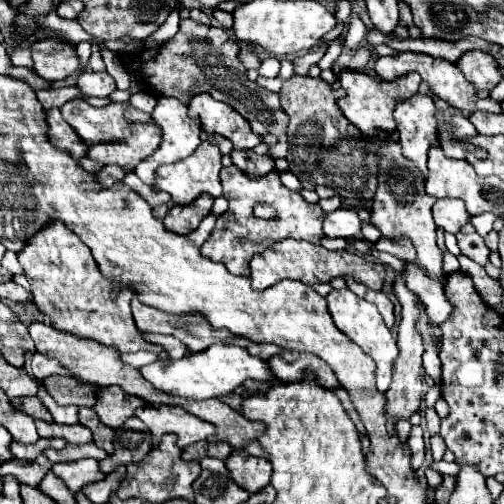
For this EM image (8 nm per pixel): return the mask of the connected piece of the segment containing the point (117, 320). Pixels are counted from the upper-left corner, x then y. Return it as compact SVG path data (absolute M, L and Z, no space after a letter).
M50 221L46 229L34 233L18 253L18 261L30 283L36 307L56 329L116 347L122 353L142 349L154 353L160 351L160 347L146 343L134 325L130 311L130 299L134 291L122 287L118 289L118 297L114 301L110 297L114 281L106 281L106 277L98 273L98 265L94 257L90 257L90 249L86 249L86 245L82 245L82 241L78 241L78 237L74 237L74 233L62 225L62 221Z

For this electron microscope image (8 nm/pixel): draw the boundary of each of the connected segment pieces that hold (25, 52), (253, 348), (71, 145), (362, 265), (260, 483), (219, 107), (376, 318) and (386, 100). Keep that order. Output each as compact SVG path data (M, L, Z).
M14 49L12 55L12 65L20 65L20 67L28 67L32 69L32 57L30 57L30 49Z
M262 343L262 345L250 345L250 347L248 347L248 353L250 353L250 355L262 357L264 361L268 361L272 355L276 355L276 353L280 353L280 351L284 351L284 349L278 349L278 345L266 345L266 343Z
M56 107L46 111L46 123L48 123L48 137L50 137L50 143L54 143L54 147L70 151L72 157L86 155L88 147L78 139L74 129L62 119L62 115Z
M298 239L278 241L264 253L254 255L250 261L250 281L252 281L252 289L256 291L266 289L278 283L280 279L296 279L306 285L314 285L314 283L328 283L332 277L346 277L346 275L354 277L356 281L364 283L368 289L376 289L376 291L382 287L386 277L382 265L366 261L360 255L348 251L328 251L322 245L310 241L298 241Z
M232 451L232 455L226 459L226 467L230 471L232 481L246 489L250 495L262 491L270 483L272 465L266 459L252 457L246 451Z
M210 93L194 95L188 105L188 115L200 121L202 131L228 137L236 149L254 149L262 143L262 137L250 129L248 121L236 113L236 109L230 109L230 105L216 101L210 97Z
M348 287L344 289L332 289L326 297L326 303L328 303L328 311L336 323L336 327L348 335L356 345L362 347L362 351L366 355L370 355L374 361L376 361L376 387L378 391L388 391L390 387L390 381L392 381L392 373L394 373L394 363L396 363L396 357L398 357L398 347L396 347L396 339L392 337L390 329L384 325L376 305L368 303L366 299L354 295Z
M342 69L334 75L340 81L340 87L346 91L346 97L338 99L338 107L342 109L344 117L350 123L354 123L364 135L374 135L376 129L384 129L386 133L394 131L396 129L396 123L392 117L394 105L398 101L414 95L422 83L418 73L408 73L406 77L400 77L398 81L380 81L380 79L374 79L362 71L354 71L354 69Z

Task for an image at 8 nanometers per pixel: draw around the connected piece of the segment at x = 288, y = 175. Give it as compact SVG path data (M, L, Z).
M286 169L286 171L280 171L278 175L280 175L282 183L284 183L288 189L292 189L292 191L298 191L298 189L302 189L302 183L298 181L298 177L296 177L296 175L294 175L290 169Z

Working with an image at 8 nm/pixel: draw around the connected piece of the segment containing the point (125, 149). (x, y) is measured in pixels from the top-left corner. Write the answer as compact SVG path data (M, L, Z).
M134 123L132 125L132 137L118 141L118 143L106 143L106 145L92 145L88 149L88 159L102 163L102 165L120 165L128 173L136 169L140 161L150 157L154 149L160 145L162 137L158 133L158 127L154 123Z

